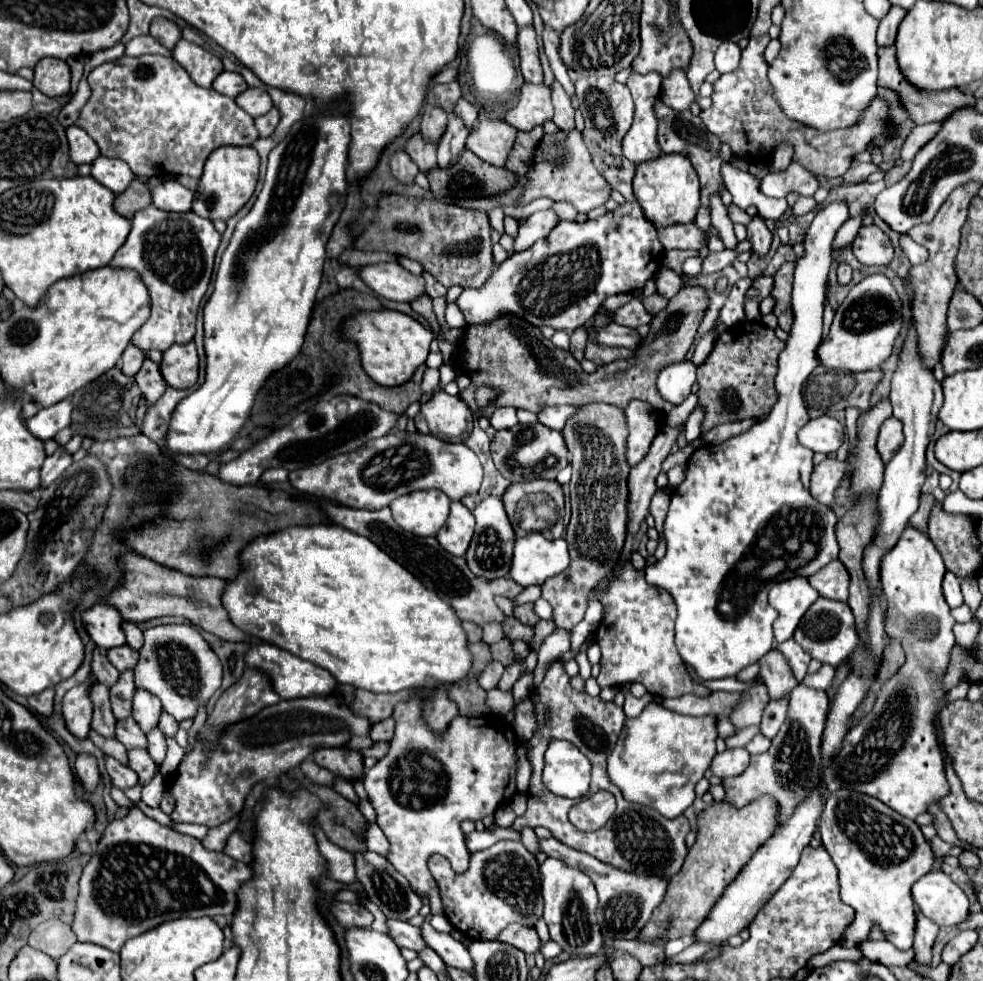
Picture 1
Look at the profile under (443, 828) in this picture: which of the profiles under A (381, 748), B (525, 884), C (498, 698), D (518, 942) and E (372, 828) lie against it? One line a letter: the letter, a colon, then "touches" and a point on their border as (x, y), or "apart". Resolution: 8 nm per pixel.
A: touches (386, 753)
B: touches (451, 869)
C: touches (496, 715)
D: apart
E: touches (385, 836)

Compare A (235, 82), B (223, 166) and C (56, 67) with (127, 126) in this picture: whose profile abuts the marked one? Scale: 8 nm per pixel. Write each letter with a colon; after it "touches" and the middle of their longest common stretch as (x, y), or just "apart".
A: touches (223, 93)
B: touches (219, 147)
C: apart

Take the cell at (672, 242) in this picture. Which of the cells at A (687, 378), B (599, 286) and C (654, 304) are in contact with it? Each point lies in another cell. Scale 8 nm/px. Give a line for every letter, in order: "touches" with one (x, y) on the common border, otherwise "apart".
A: apart
B: touches (660, 240)
C: apart

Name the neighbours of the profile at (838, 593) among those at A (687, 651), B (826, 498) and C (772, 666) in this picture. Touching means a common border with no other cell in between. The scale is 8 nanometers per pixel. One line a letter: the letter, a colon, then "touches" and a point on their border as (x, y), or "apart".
A: touches (821, 568)
B: apart
C: apart

